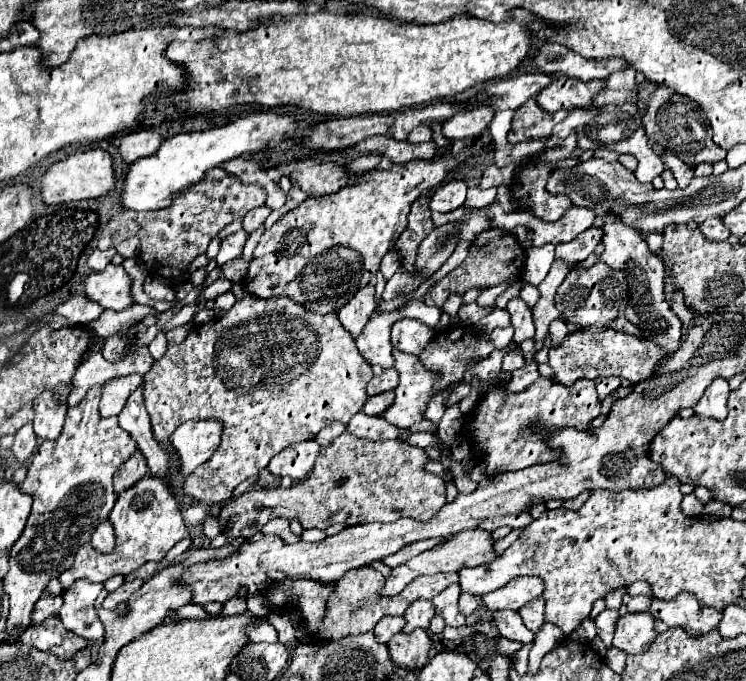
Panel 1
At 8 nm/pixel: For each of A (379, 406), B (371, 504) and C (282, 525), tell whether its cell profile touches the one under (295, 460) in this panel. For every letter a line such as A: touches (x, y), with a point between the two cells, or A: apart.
A: apart
B: touches (311, 468)
C: apart

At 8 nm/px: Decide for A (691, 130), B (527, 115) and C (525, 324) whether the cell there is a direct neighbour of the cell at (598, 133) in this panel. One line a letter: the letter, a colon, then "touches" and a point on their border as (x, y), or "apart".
A: touches (642, 124)
B: touches (558, 123)
C: apart

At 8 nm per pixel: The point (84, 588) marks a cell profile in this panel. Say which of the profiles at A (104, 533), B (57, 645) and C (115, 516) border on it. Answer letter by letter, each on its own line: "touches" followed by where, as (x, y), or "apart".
A: apart
B: touches (72, 630)
C: touches (86, 580)

